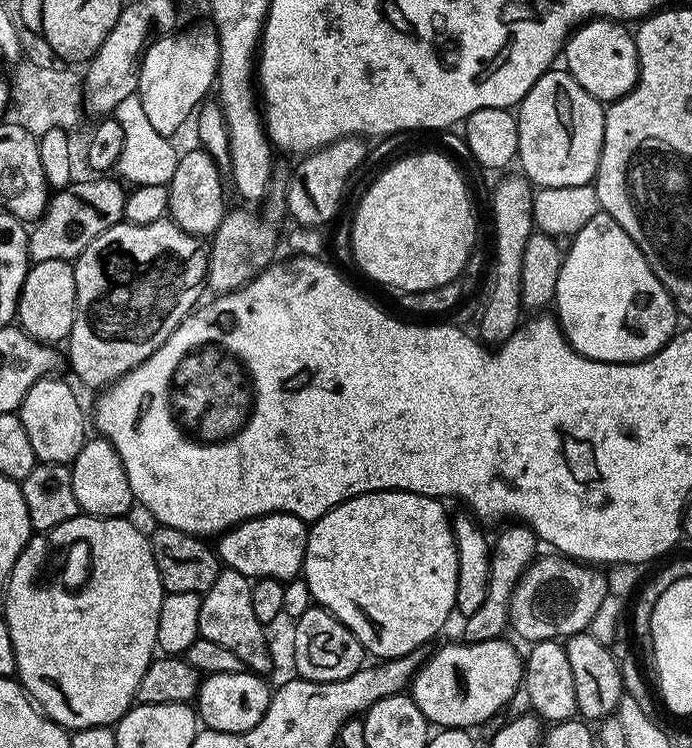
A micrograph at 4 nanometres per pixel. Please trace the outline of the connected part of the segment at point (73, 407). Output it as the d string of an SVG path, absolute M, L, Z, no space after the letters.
M45 378L34 382L26 394L26 398L20 404L18 415L22 426L26 426L26 435L30 437L30 446L34 446L34 454L39 463L58 462L59 464L71 465L74 458L78 458L78 450L82 450L86 439L84 433L84 412L80 409L80 400L76 392L64 380L60 378Z

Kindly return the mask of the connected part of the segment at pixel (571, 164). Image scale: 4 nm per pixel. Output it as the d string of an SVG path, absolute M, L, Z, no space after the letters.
M549 70L534 82L515 113L518 122L519 171L537 189L591 185L596 179L604 141L605 109L582 90L567 70Z

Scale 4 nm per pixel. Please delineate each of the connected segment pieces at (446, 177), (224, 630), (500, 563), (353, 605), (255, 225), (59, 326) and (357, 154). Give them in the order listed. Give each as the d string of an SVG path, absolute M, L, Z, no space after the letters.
M424 152L421 156L408 156L405 160L400 160L397 164L392 164L368 189L364 192L364 197L360 200L360 205L356 208L356 217L350 220L352 239L350 241L350 252L360 263L360 268L372 280L377 280L380 284L385 284L388 288L397 288L401 294L410 292L421 292L422 290L434 290L434 286L446 286L446 282L457 279L464 270L467 260L477 247L476 244L476 216L472 213L472 200L468 197L468 188L464 185L464 180L460 177L460 172L444 156L439 156L436 152Z
M226 566L221 567L208 592L200 597L198 610L199 639L218 642L218 646L226 646L226 650L238 654L242 658L245 669L257 674L268 674L271 670L270 650L267 649L265 625L260 624L258 614L254 610L251 598L253 581L249 577L238 574L226 574Z
M508 522L501 528L504 529L497 534L496 540L494 536L490 544L492 561L490 562L486 602L482 602L482 606L478 606L478 610L474 610L474 614L465 616L462 620L462 623L464 623L462 640L466 644L499 640L505 635L504 628L506 632L510 624L508 607L510 606L510 598L516 589L516 583L520 581L522 573L529 568L538 556L538 551L536 552L536 547L538 547L537 538L527 524Z
M367 492L334 506L321 520L315 521L309 527L302 579L309 587L311 599L319 607L334 614L334 618L338 618L338 622L342 622L342 626L346 626L346 630L350 630L354 638L358 638L358 642L364 647L369 657L376 656L372 658L379 658L381 661L393 660L431 645L431 640L443 630L448 615L453 615L458 590L458 550L452 533L450 512L447 512L440 504L443 503L437 497L423 496L417 492Z
M239 206L225 211L218 230L210 237L208 248L208 279L206 281L213 293L236 292L251 282L258 273L273 263L272 251L276 248L276 224L272 220L263 220L255 216L255 211Z
M69 261L35 262L29 267L16 307L19 327L27 336L53 346L67 341L76 317L74 267Z
M343 136L341 140L319 148L317 152L309 152L301 159L304 161L293 170L292 177L284 188L284 208L296 219L293 221L297 225L320 228L324 224L331 225L337 219L336 211L340 208L344 187L347 186L348 179L359 170L360 163L368 152L363 143L367 144L359 136Z

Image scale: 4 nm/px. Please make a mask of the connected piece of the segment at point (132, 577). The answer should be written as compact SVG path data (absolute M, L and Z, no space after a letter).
M81 514L70 518L67 527L72 531L71 539L88 543L91 556L87 580L75 590L40 584L40 571L48 560L49 537L33 534L22 554L18 554L12 573L8 576L8 586L2 592L2 622L10 626L10 642L14 642L16 676L20 685L45 716L69 730L103 724L116 725L132 707L138 682L142 682L146 666L150 666L158 652L158 614L162 614L166 591L155 562L149 533L144 533L130 521L123 516L98 518Z

